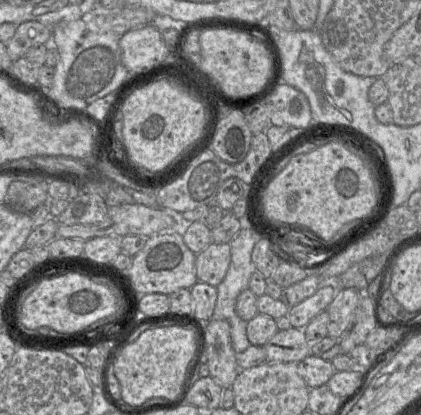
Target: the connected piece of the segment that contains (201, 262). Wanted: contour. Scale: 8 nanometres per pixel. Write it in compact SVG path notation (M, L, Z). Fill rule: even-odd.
M211 242L196 254L197 280L216 287L225 277L230 261L230 244Z

